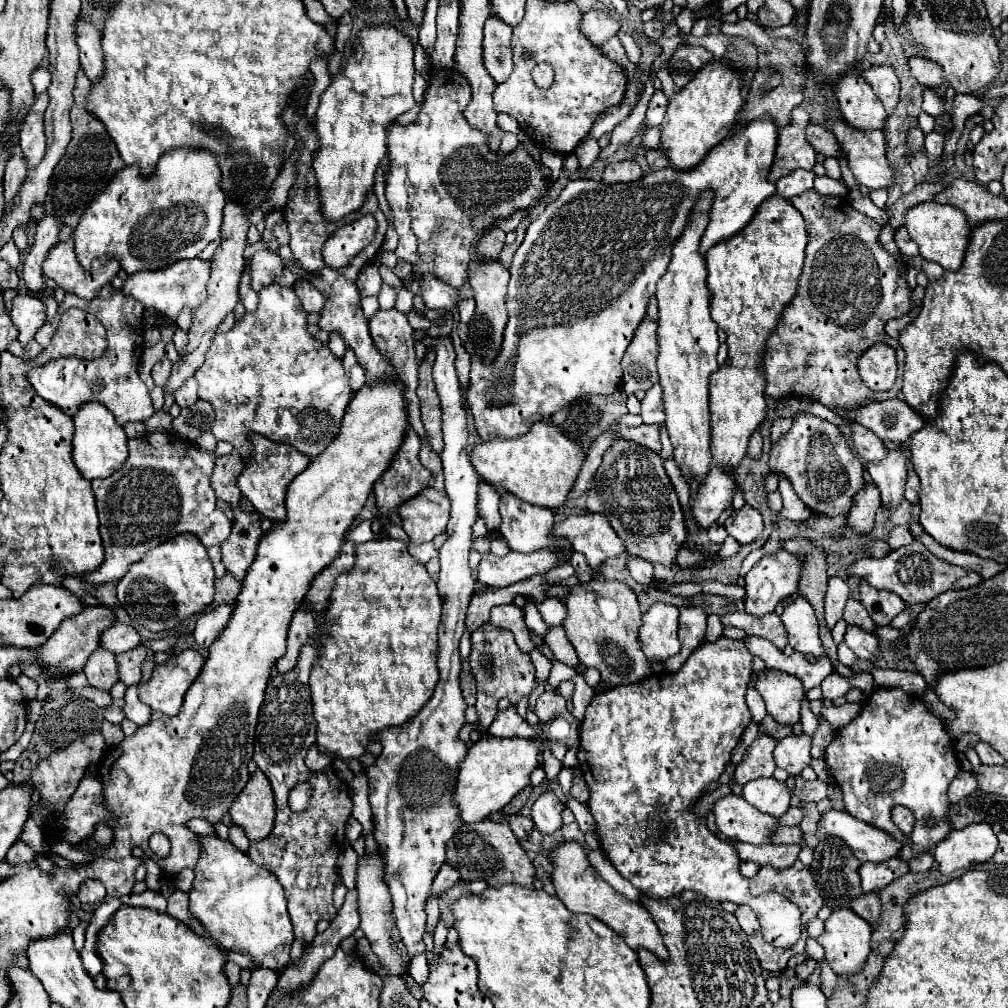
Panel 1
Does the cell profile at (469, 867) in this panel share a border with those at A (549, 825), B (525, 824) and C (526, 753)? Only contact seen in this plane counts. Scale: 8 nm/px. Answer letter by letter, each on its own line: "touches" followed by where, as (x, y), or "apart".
A: apart
B: touches (512, 830)
C: touches (475, 821)

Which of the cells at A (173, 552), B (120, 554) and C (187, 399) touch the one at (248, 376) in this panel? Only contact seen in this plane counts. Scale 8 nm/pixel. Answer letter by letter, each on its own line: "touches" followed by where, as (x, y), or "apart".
A: apart
B: touches (227, 442)
C: touches (197, 386)

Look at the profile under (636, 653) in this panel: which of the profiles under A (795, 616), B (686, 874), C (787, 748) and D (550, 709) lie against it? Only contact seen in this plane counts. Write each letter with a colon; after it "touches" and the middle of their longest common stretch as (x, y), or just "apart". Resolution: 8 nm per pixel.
A: apart
B: touches (631, 683)
C: apart
D: apart

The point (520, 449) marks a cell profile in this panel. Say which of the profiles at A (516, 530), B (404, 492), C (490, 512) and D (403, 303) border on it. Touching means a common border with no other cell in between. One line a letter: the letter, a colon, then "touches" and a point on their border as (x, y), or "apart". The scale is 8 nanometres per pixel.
A: touches (528, 502)
B: apart
C: touches (490, 484)
D: apart

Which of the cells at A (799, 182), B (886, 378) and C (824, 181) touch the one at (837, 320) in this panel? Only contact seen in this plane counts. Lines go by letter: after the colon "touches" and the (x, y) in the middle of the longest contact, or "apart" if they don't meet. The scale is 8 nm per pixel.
A: touches (801, 193)
B: touches (866, 351)
C: touches (829, 195)

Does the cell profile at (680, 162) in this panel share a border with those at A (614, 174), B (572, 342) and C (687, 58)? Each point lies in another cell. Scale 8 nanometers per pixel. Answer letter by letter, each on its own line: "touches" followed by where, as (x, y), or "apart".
A: apart
B: touches (704, 156)
C: touches (694, 74)

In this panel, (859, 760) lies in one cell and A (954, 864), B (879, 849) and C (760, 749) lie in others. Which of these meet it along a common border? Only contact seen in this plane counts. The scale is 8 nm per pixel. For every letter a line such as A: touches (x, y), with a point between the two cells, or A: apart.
A: touches (941, 839)
B: touches (878, 827)
C: apart

